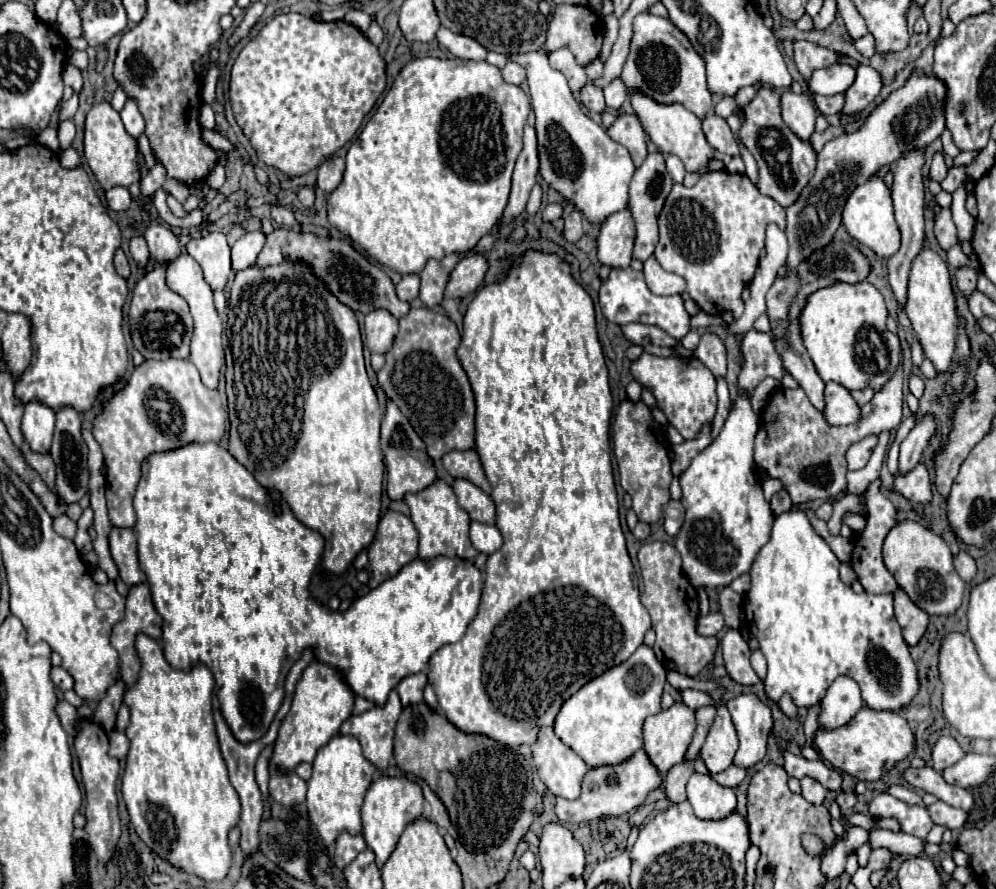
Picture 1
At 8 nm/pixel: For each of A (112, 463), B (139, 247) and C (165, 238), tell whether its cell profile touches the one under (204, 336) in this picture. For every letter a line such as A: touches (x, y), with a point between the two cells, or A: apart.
A: touches (200, 375)
B: apart
C: touches (174, 259)

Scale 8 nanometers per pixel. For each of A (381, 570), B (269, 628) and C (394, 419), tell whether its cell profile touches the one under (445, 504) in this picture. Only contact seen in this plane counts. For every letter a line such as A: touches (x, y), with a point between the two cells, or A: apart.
A: touches (417, 534)
B: touches (446, 555)
C: touches (419, 490)

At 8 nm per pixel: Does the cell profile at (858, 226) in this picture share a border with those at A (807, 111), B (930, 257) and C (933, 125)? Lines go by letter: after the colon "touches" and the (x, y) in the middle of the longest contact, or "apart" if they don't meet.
A: apart
B: apart
C: touches (852, 191)

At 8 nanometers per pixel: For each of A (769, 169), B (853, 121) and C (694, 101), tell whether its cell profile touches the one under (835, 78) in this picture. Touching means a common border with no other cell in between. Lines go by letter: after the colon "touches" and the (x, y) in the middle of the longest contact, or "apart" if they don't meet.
A: apart
B: apart
C: apart

